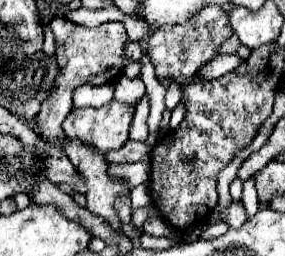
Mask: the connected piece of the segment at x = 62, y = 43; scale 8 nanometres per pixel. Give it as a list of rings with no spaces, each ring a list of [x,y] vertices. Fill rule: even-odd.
[[[54,17],[50,21],[50,29],[56,37],[56,63],[60,73],[58,79],[54,81],[50,95],[42,101],[40,113],[36,115],[36,133],[52,147],[64,151],[68,139],[62,135],[61,125],[72,109],[72,91],[86,81],[94,85],[112,83],[124,73],[124,67],[128,63],[128,57],[124,55],[126,29],[122,23],[102,23],[90,29],[62,17]]]

